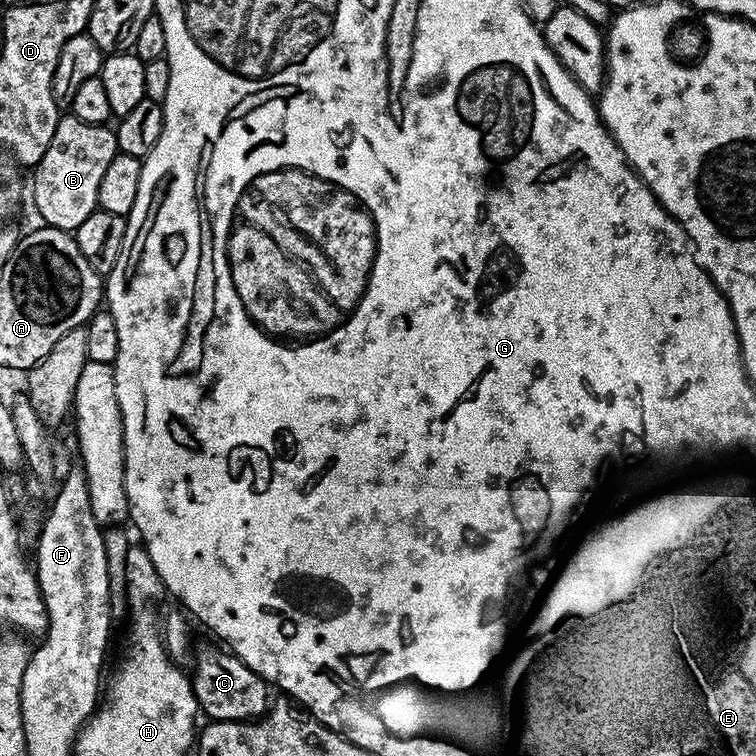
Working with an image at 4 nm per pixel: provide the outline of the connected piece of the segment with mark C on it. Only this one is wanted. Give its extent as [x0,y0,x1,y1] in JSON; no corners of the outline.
[190,647,269,720]

